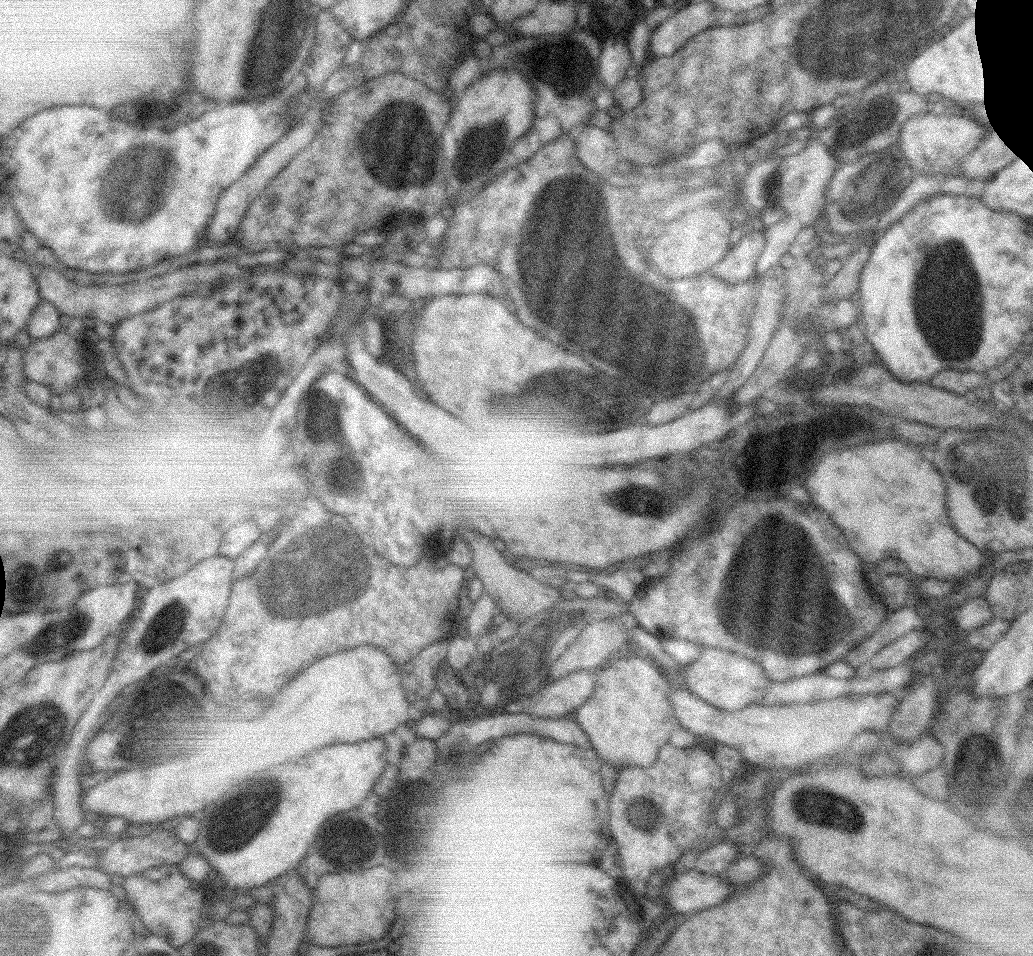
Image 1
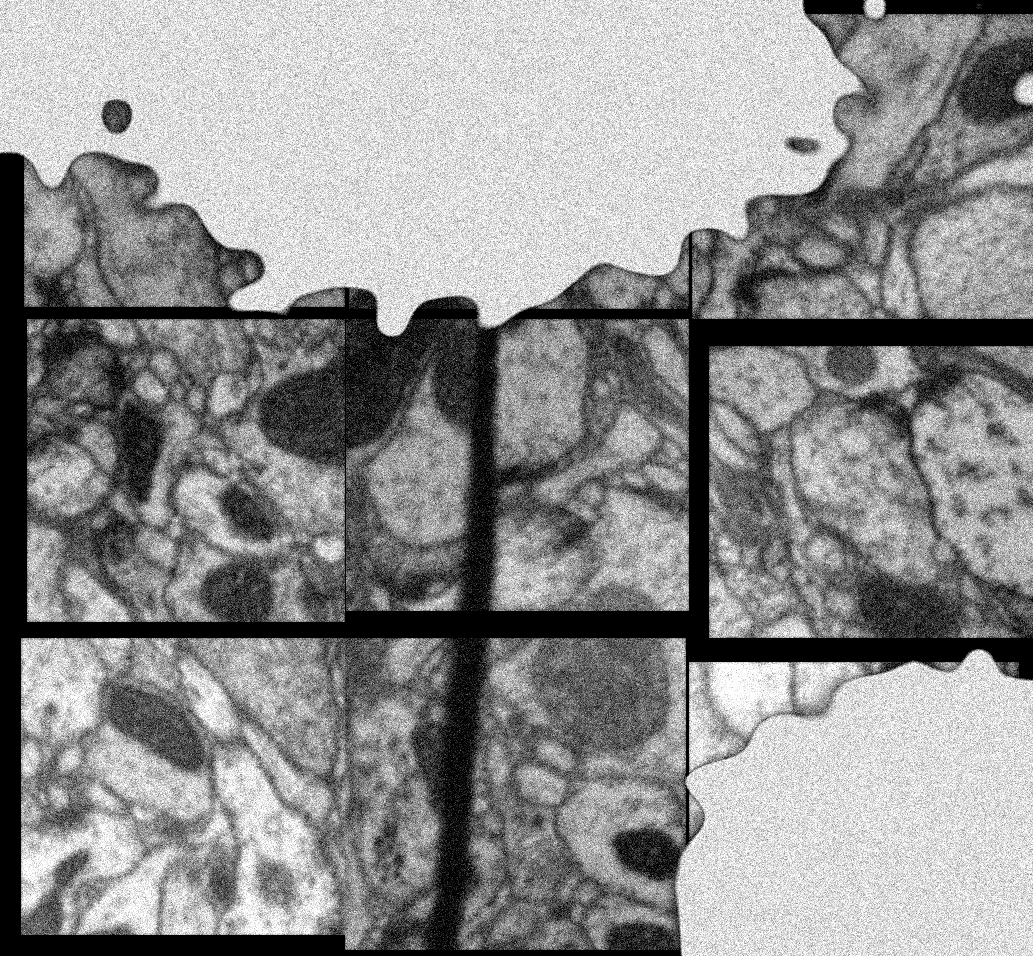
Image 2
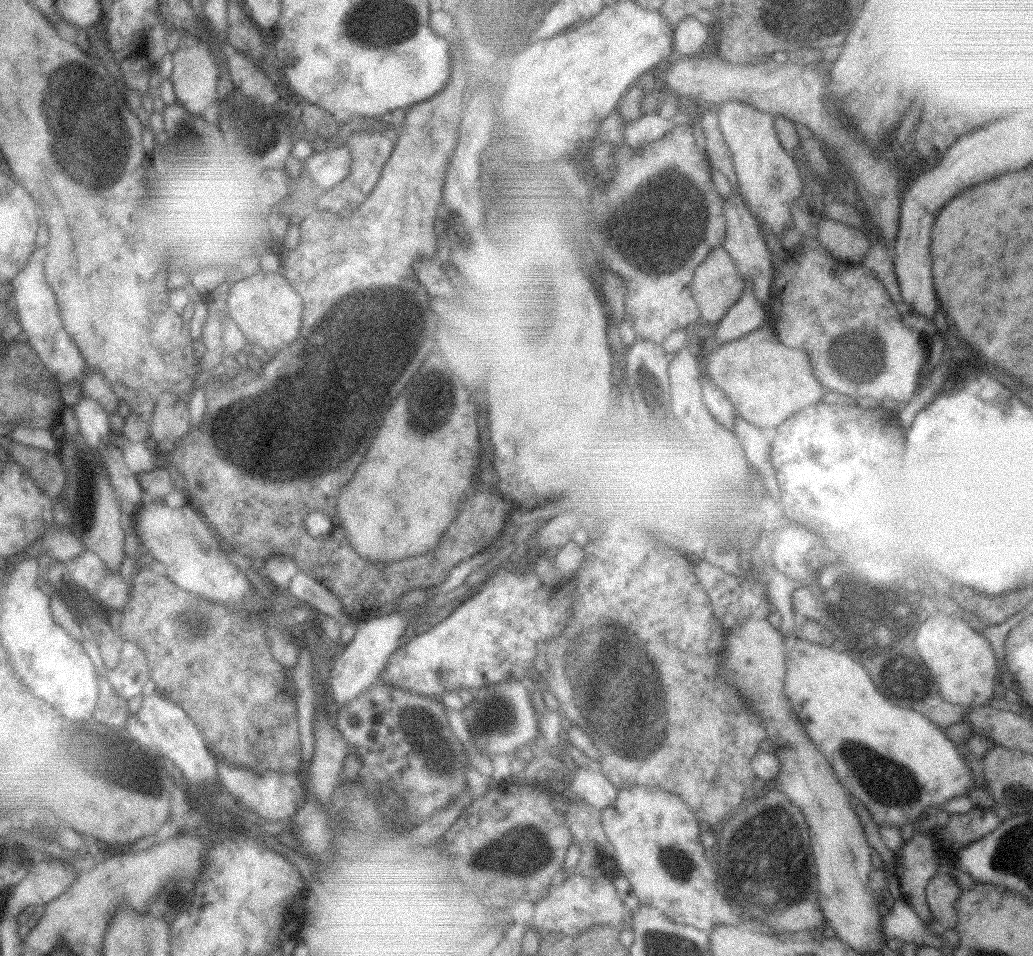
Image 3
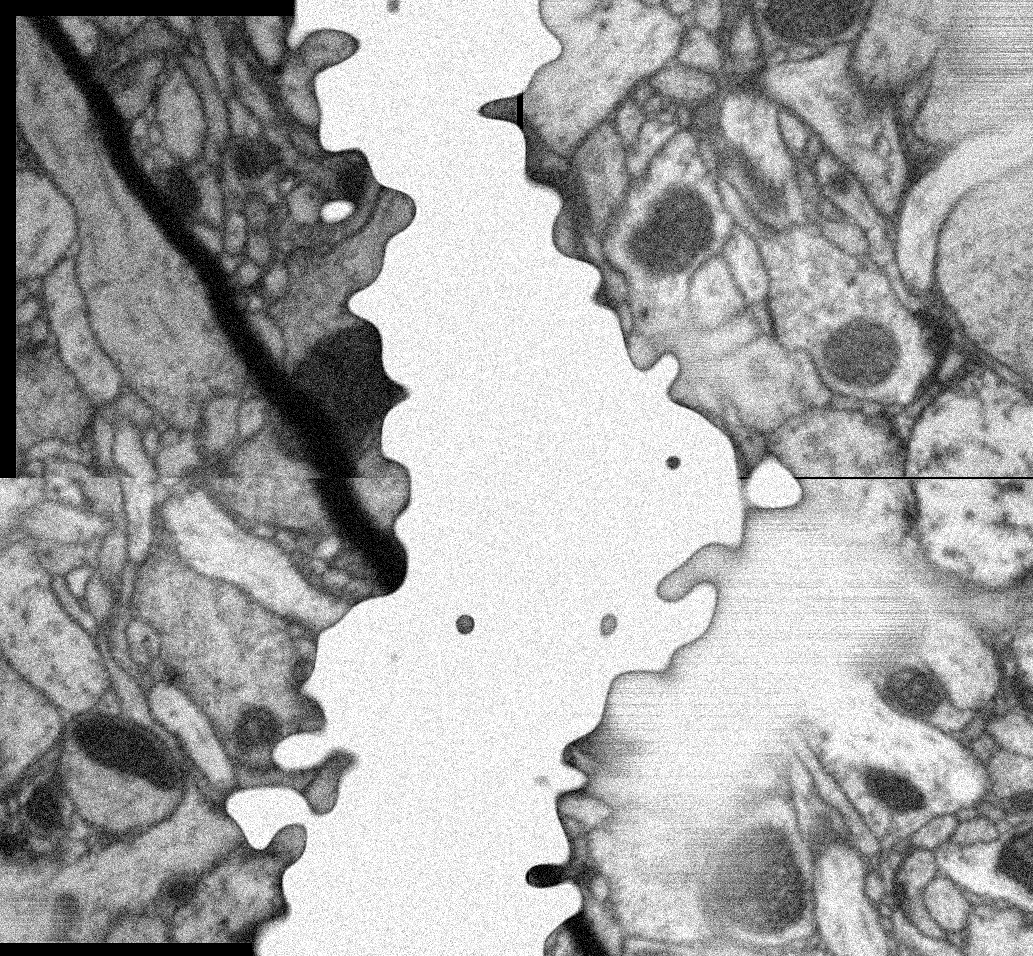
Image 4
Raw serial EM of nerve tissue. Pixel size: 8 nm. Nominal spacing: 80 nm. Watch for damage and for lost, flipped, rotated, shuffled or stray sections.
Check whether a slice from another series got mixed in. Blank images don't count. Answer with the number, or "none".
none

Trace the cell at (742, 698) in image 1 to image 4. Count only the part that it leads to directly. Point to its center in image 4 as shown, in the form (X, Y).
(714, 298)

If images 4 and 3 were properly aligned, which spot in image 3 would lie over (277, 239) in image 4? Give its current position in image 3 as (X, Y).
(291, 206)

